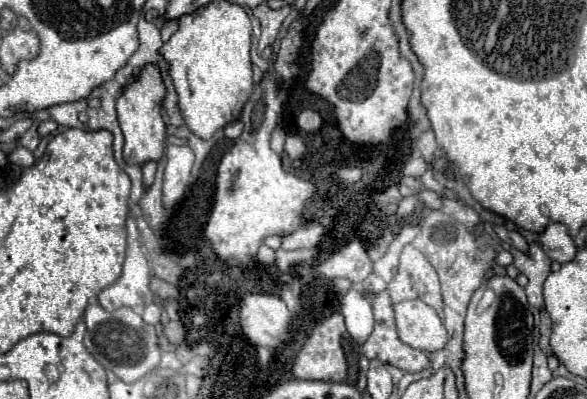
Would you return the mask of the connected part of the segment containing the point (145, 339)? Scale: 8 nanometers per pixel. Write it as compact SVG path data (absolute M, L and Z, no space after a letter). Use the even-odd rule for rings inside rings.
M92 303L84 313L84 321L88 327L86 335L84 335L86 349L90 353L94 353L92 357L104 369L110 369L122 381L134 383L158 367L162 351L158 345L156 329L154 329L154 325L144 323L142 317L138 313L134 313L130 307L122 307L122 309L108 313L98 303Z

